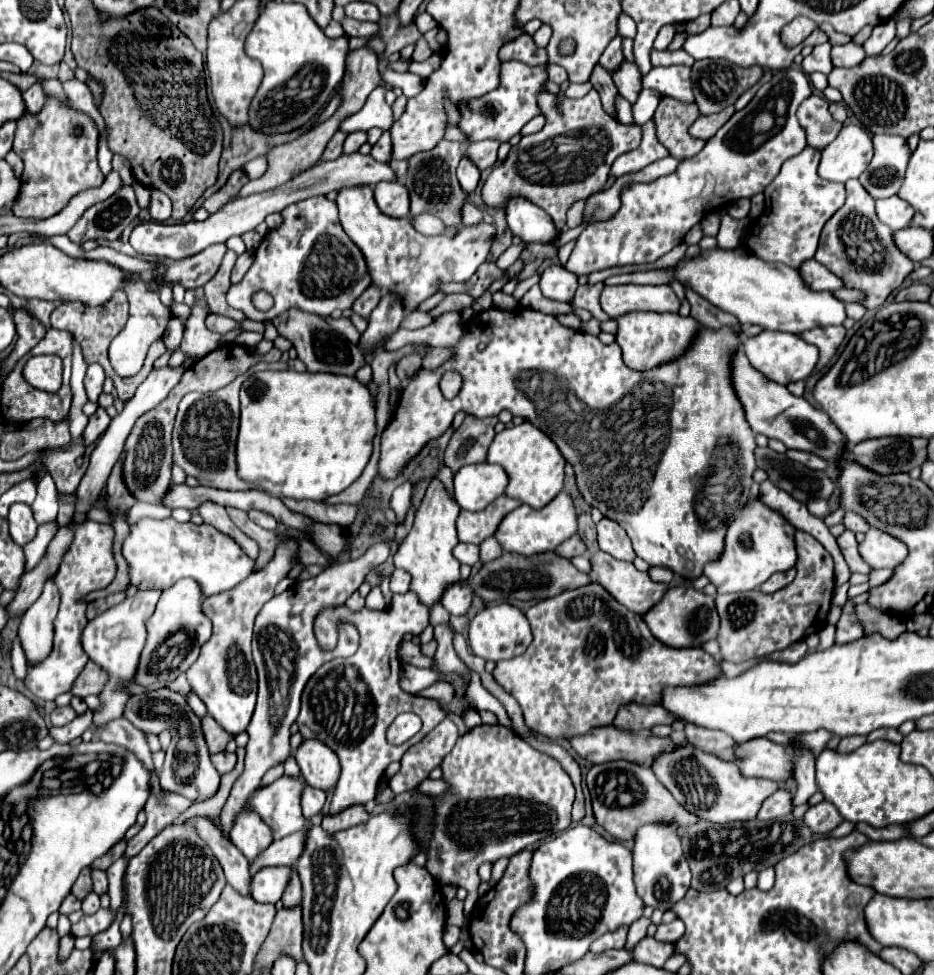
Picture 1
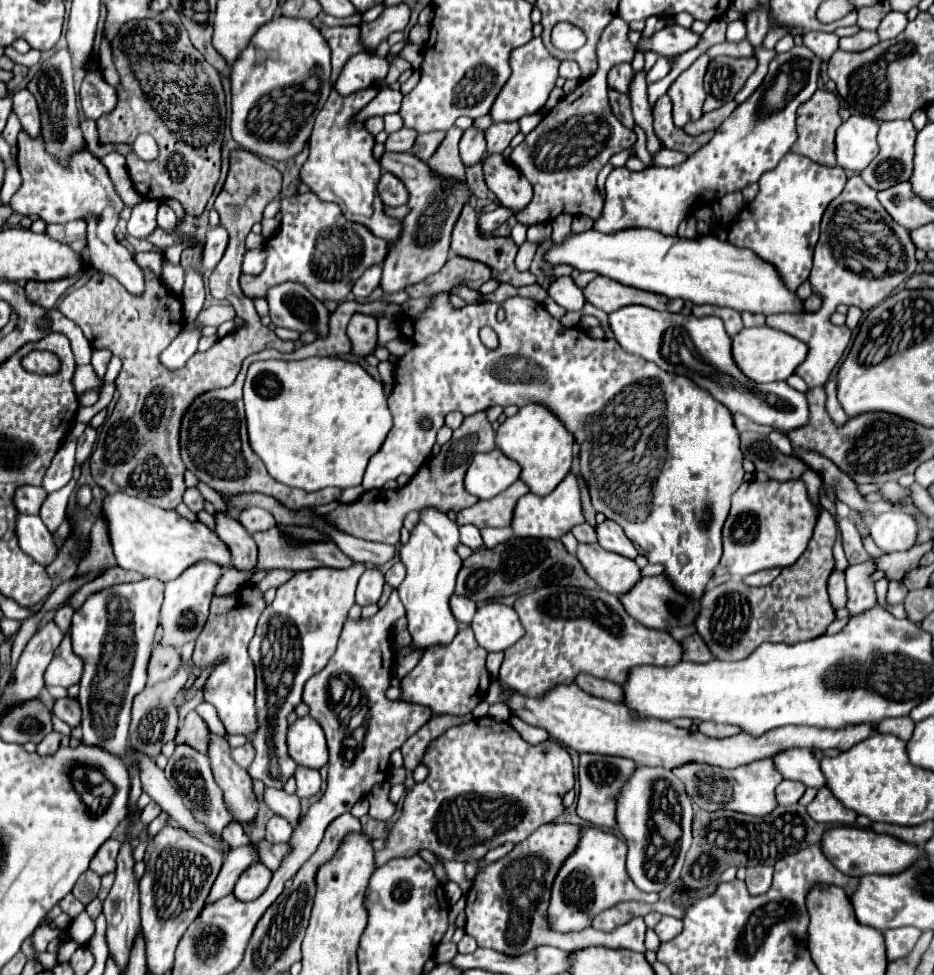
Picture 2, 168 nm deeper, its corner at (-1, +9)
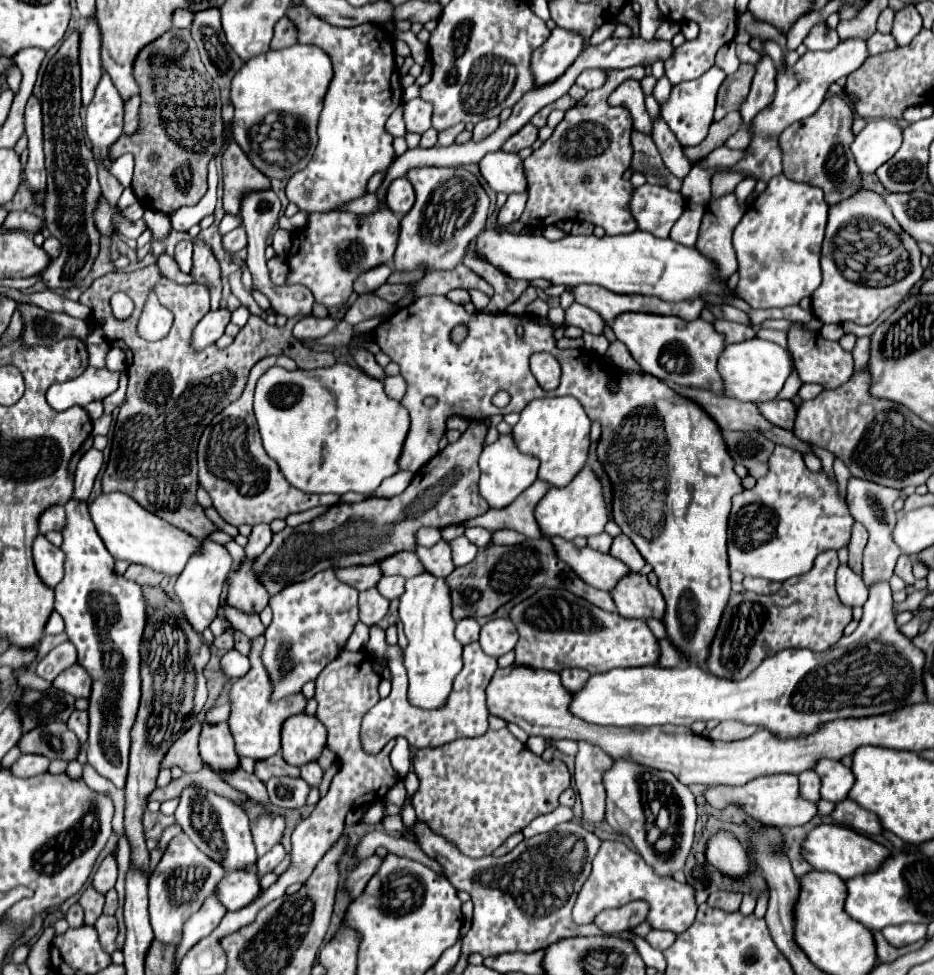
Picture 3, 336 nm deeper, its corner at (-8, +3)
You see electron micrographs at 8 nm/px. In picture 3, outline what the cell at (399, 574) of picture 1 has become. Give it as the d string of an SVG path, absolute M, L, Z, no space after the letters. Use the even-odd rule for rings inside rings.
M382 577L378 583L378 591L386 597L386 599L398 599L404 593L404 579L400 577Z

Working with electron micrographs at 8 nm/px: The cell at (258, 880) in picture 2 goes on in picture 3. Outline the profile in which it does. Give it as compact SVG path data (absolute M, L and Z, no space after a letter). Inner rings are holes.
M230 871L222 877L222 881L216 885L216 897L218 901L228 909L236 911L246 905L250 905L260 891L258 879L250 871Z

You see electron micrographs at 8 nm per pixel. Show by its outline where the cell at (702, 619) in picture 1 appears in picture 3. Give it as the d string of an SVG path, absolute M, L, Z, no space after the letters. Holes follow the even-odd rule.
M642 573L624 575L610 595L618 607L618 613L628 619L662 619L666 609L658 587L652 587L648 577Z

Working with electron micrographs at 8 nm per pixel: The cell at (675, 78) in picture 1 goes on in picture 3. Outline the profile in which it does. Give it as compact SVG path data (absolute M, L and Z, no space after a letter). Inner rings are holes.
M712 67L702 77L692 79L692 81L684 81L684 83L678 83L672 87L670 97L662 107L662 119L668 123L668 127L678 137L682 147L692 147L692 145L698 145L706 139L708 127L712 123L714 107L716 107L716 95L718 95L718 89L720 89L724 77L726 75L718 67Z

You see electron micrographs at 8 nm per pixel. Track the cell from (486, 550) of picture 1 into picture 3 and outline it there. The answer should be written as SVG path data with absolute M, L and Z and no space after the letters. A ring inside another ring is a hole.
M500 529L496 533L492 533L492 541L496 545L516 545L516 543L522 543L526 537L520 535L518 531L514 529Z

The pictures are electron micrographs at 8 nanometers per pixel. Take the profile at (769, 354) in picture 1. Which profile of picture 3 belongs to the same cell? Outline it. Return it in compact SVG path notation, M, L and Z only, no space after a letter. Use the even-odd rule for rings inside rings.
M756 337L750 341L726 345L718 357L718 371L724 381L724 389L722 389L724 397L762 403L762 401L776 399L786 377L792 371L792 359L790 359L790 353L780 345Z

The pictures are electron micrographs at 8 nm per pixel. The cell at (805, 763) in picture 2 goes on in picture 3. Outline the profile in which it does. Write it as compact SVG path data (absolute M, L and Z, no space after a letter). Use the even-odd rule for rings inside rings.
M822 759L816 765L816 773L822 777L822 799L832 801L832 803L840 803L848 797L848 791L854 785L854 773L844 767L840 761L830 761L830 759Z

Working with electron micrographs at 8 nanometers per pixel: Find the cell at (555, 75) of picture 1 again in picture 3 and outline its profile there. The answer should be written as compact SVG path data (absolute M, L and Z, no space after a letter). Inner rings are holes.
M588 69L588 71L584 71L584 73L576 79L576 85L584 87L584 89L598 89L598 87L602 87L606 81L608 81L608 73L606 73L606 71Z

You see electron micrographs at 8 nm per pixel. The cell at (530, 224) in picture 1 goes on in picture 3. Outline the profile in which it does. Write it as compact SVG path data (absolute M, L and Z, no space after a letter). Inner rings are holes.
M506 151L488 153L478 165L482 177L488 181L488 185L494 191L502 191L510 195L526 189L522 159L518 157L518 153L506 153Z

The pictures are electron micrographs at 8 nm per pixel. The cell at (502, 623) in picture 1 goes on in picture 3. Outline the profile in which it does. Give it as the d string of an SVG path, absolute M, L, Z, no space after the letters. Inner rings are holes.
M490 619L480 631L480 647L492 657L502 657L504 653L512 651L516 641L516 627L512 627L512 621L506 619Z

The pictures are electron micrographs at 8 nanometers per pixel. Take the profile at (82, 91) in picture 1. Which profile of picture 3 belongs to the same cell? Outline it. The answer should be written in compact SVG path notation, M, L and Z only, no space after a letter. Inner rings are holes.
M98 169L98 179L100 179L100 185L102 185L102 195L104 199L112 205L112 203L118 203L124 187L120 185L120 181L106 169Z

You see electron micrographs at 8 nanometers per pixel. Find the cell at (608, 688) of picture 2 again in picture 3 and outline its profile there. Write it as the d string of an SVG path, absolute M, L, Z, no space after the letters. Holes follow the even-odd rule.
M574 667L574 669L562 669L560 671L562 685L568 691L578 691L578 687L582 687L588 677L590 677L590 673L584 671L584 669L578 669L578 667Z

